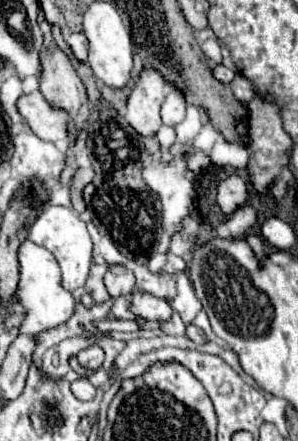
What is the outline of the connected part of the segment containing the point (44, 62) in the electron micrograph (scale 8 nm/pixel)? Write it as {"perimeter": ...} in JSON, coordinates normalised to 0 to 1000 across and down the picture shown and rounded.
{"perimeter":[[[201,107],[141,111],[134,120],[134,211],[168,238],[221,247],[248,265],[248,302],[295,283],[289,197]]]}

